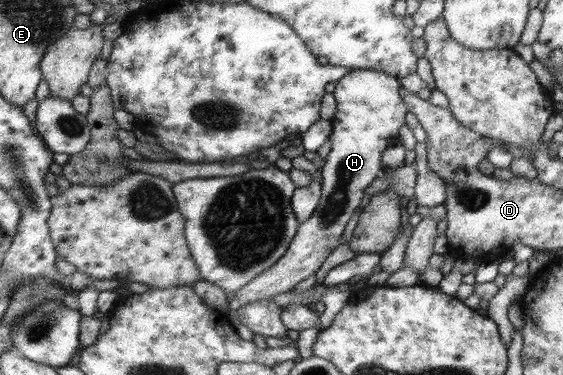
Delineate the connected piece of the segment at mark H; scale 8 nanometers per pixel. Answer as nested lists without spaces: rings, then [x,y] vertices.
[[[357,69],[335,82],[334,89],[336,111],[330,119],[330,151],[320,169],[322,183],[317,205],[306,220],[298,223],[289,247],[272,267],[233,291],[234,298],[228,301],[228,309],[239,310],[241,305],[287,293],[299,281],[317,273],[329,253],[342,241],[341,233],[359,205],[365,187],[381,176],[383,151],[398,143],[398,131],[404,124],[406,107],[399,95],[397,80],[379,71]]]

